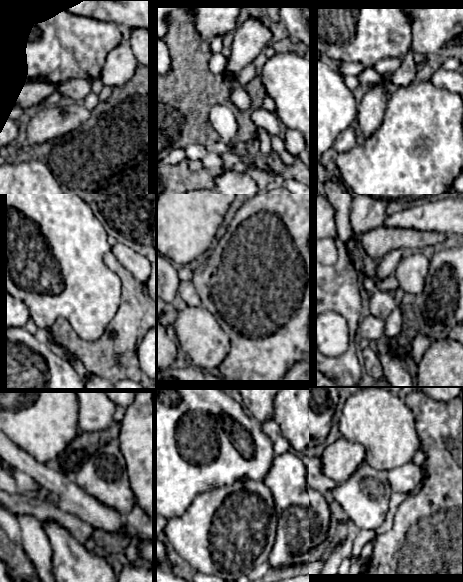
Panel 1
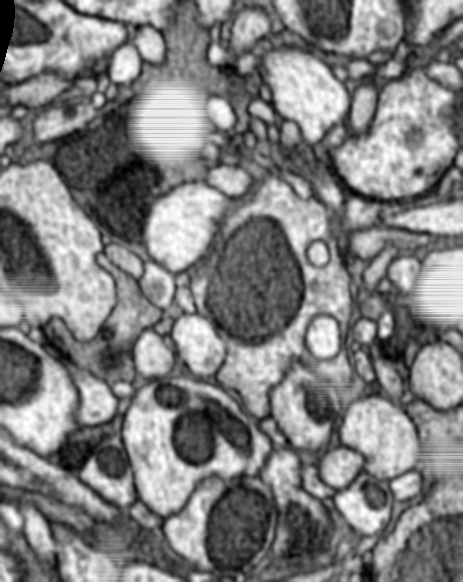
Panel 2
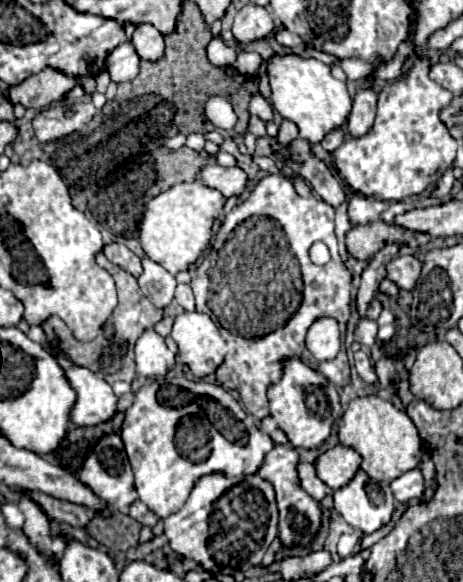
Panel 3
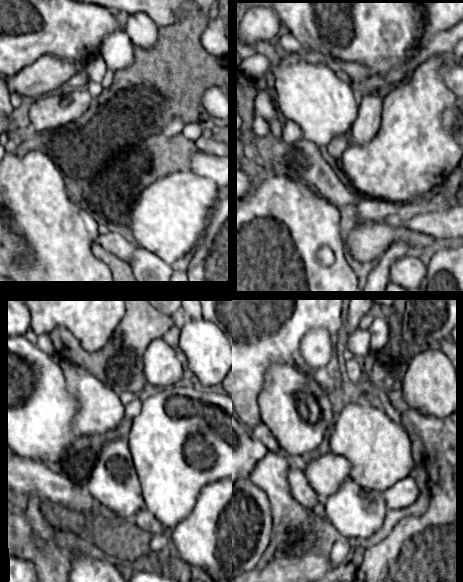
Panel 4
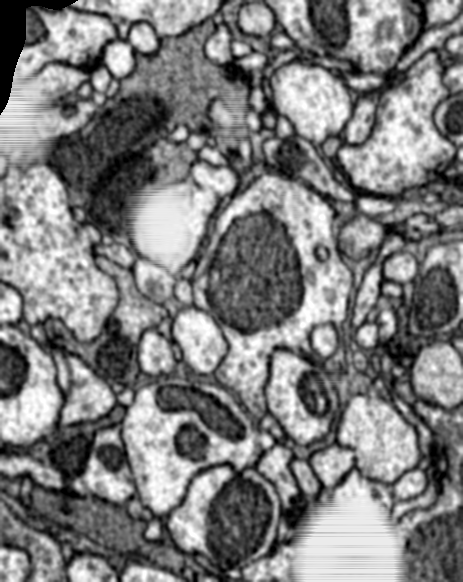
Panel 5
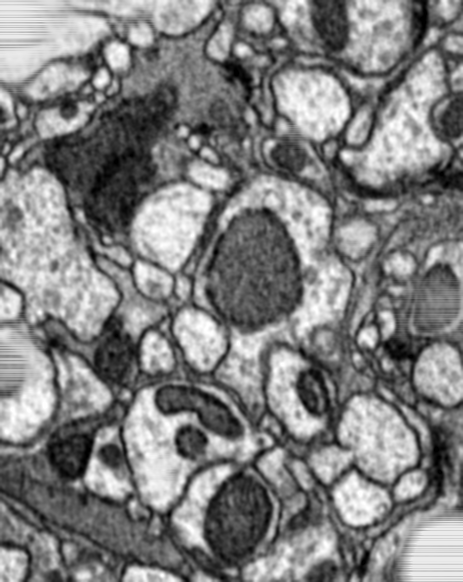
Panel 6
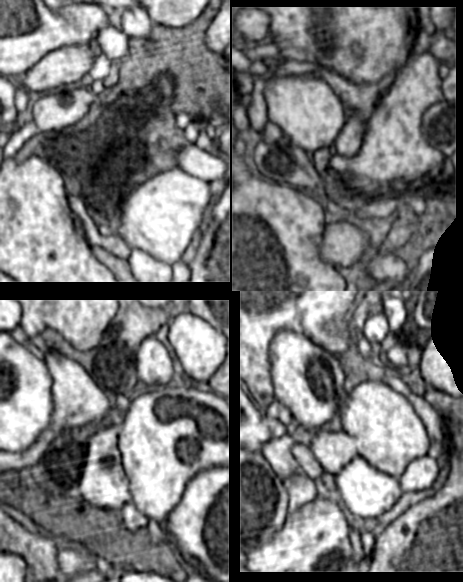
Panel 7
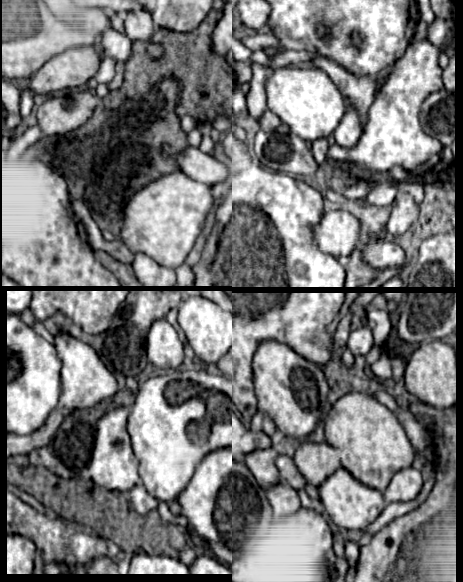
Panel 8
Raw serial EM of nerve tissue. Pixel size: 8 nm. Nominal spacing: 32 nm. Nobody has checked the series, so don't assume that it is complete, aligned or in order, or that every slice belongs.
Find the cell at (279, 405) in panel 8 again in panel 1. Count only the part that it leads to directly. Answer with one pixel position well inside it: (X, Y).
(308, 412)

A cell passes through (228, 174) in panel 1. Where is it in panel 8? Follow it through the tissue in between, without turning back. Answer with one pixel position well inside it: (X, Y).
(203, 168)

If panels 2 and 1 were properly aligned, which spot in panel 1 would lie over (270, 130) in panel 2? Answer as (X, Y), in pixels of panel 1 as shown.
(273, 138)

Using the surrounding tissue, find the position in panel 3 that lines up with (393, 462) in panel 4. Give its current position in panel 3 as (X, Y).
(401, 454)

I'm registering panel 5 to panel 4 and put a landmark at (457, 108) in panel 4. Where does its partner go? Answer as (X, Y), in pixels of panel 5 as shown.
(452, 105)

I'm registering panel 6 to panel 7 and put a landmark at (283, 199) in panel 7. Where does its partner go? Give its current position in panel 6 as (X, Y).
(291, 192)

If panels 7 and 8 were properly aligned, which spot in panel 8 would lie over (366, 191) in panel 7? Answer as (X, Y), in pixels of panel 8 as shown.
(365, 180)

